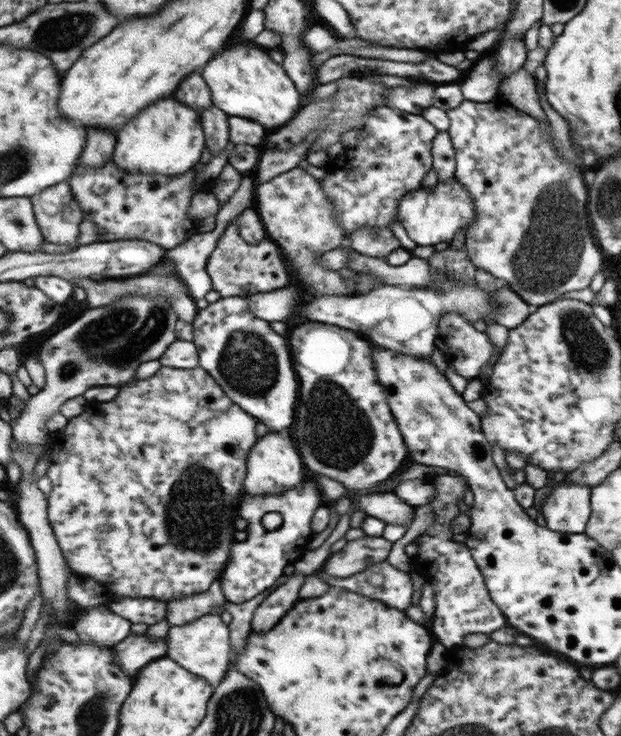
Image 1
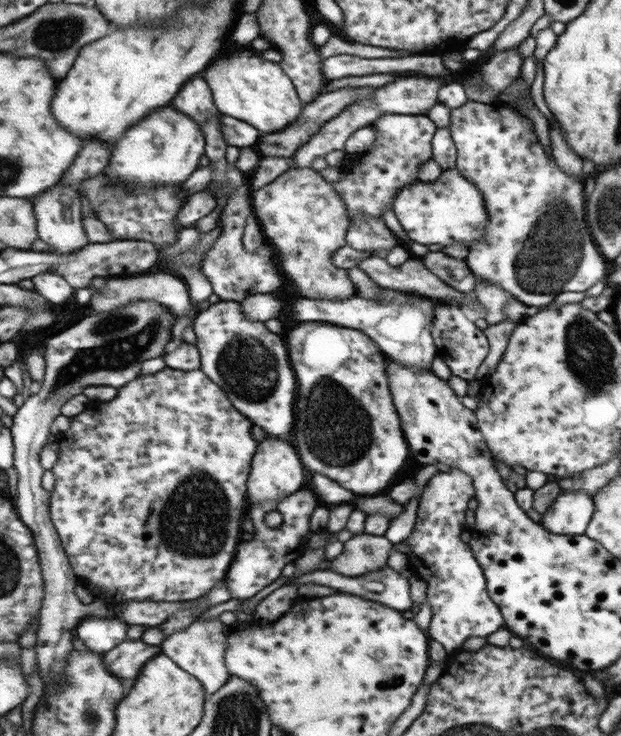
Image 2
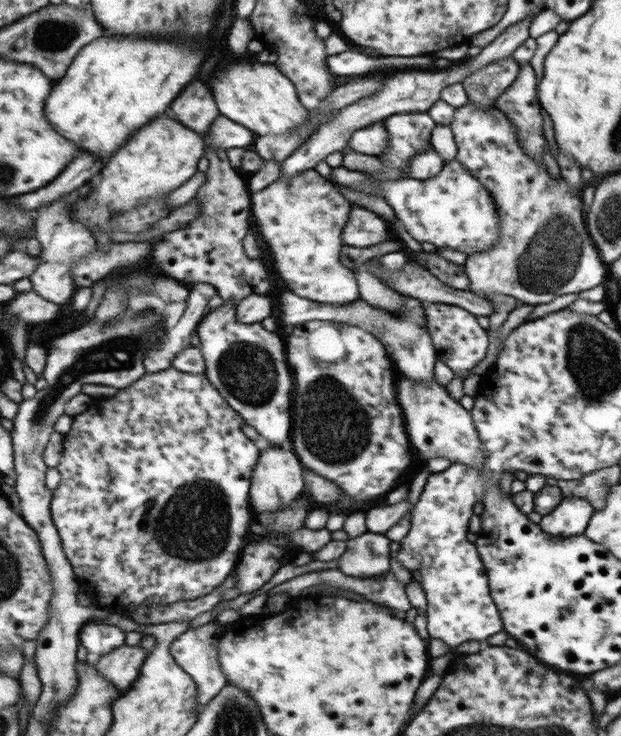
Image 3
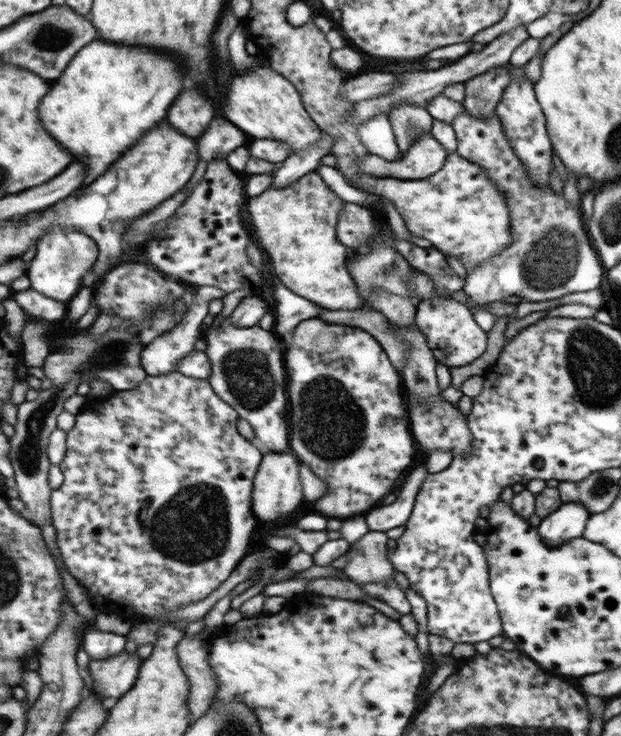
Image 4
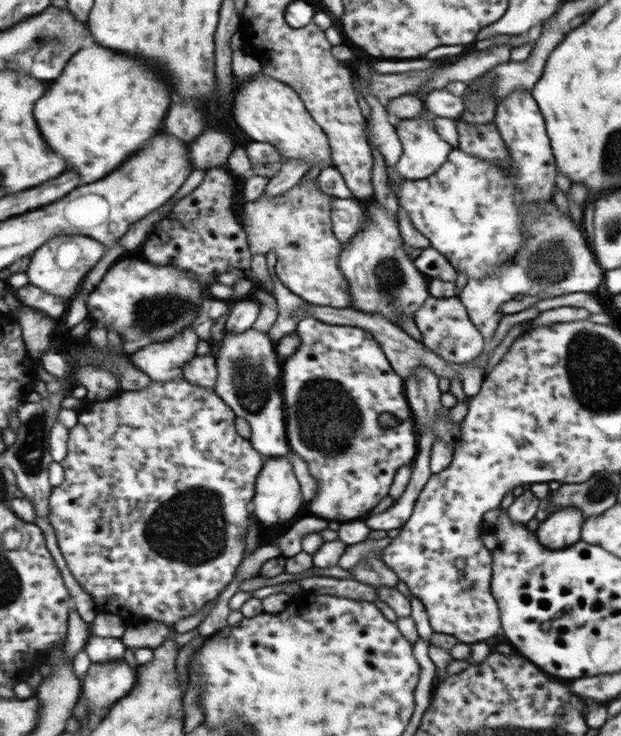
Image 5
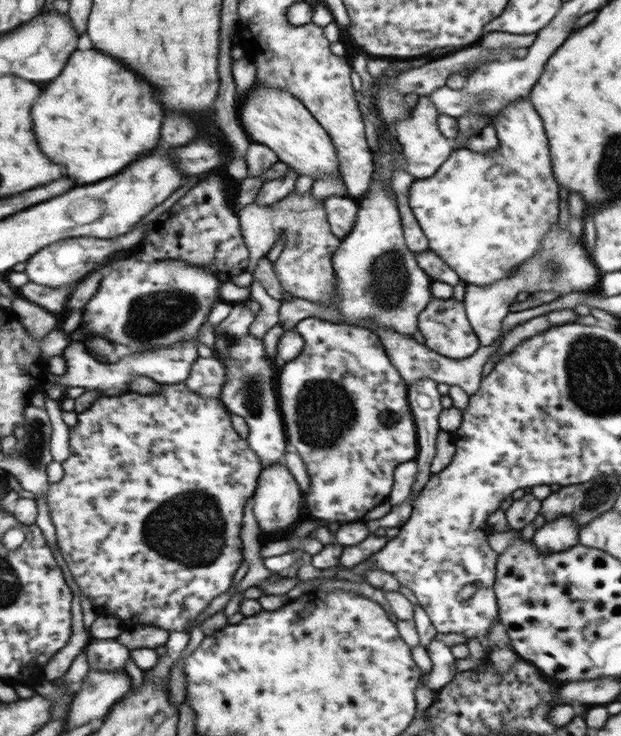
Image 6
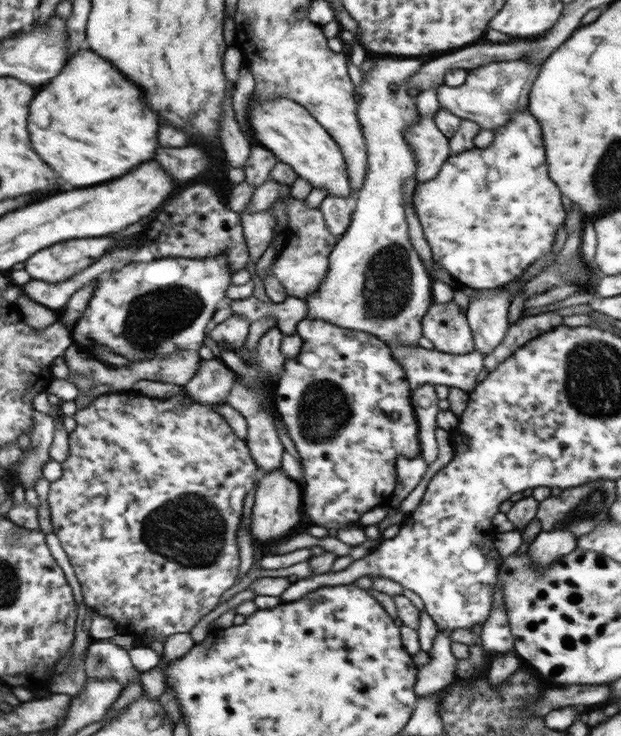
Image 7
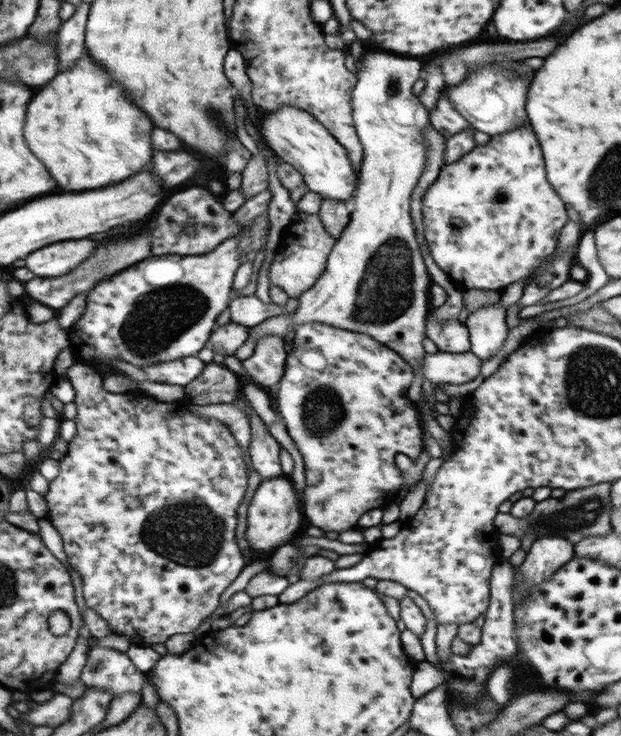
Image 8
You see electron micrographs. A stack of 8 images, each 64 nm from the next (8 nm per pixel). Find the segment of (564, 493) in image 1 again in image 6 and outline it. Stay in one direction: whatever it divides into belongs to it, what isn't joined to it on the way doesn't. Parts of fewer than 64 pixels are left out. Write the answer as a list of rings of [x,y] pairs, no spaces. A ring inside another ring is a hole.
[[[561,515],[551,522],[544,522],[532,536],[531,544],[542,555],[565,552],[578,545],[577,526],[569,515]]]

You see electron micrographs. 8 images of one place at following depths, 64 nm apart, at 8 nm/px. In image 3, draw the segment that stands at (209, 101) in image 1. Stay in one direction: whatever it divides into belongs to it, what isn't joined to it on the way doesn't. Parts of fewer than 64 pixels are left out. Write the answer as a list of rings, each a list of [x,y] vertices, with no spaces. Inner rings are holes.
[[[203,82],[191,84],[171,108],[184,125],[191,126],[202,134],[207,134],[215,119],[220,116],[214,93],[211,94],[209,86]]]

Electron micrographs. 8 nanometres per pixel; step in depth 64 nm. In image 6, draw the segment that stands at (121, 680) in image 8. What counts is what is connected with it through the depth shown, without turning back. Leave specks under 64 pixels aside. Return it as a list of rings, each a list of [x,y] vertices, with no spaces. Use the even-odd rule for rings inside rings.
[[[91,638],[85,653],[92,669],[98,671],[131,671],[126,668],[128,663],[132,662],[130,650],[117,639]]]

